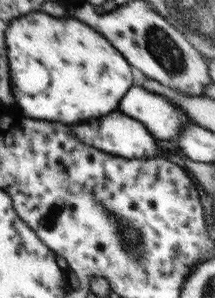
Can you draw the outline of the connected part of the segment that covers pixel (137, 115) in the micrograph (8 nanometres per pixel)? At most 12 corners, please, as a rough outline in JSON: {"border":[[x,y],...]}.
{"border":[[136,85],[120,111],[156,139],[177,141],[192,120],[182,106]]}

